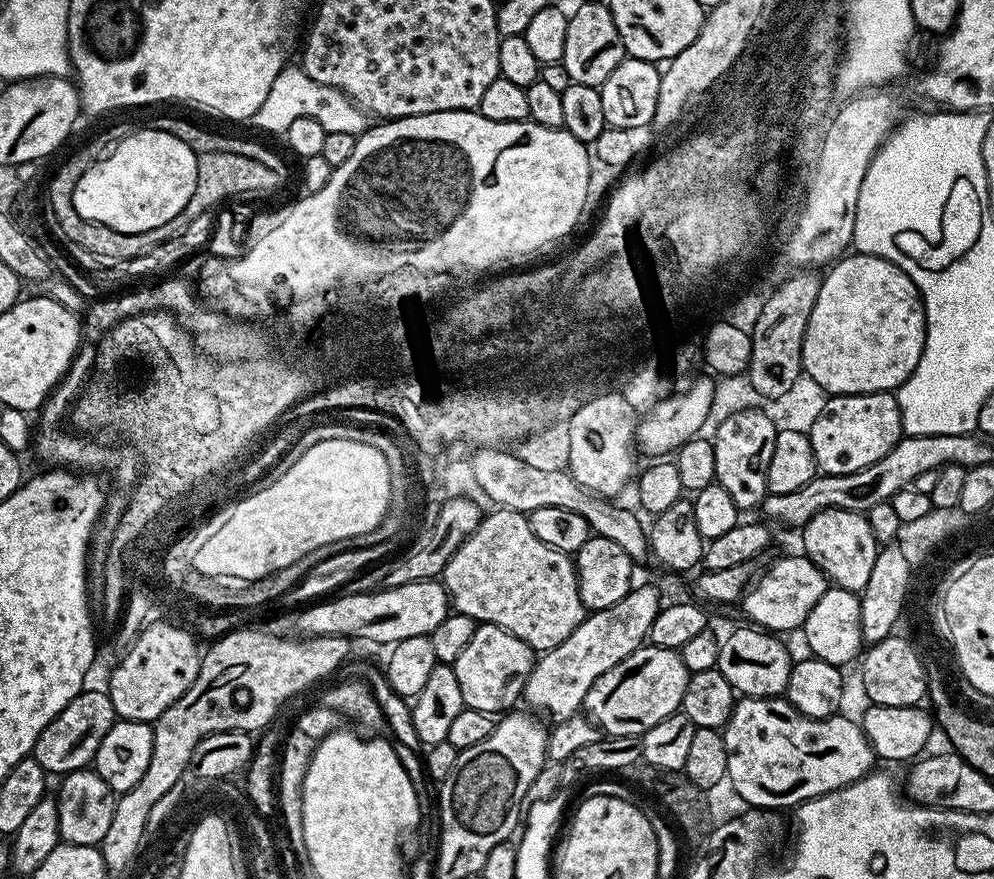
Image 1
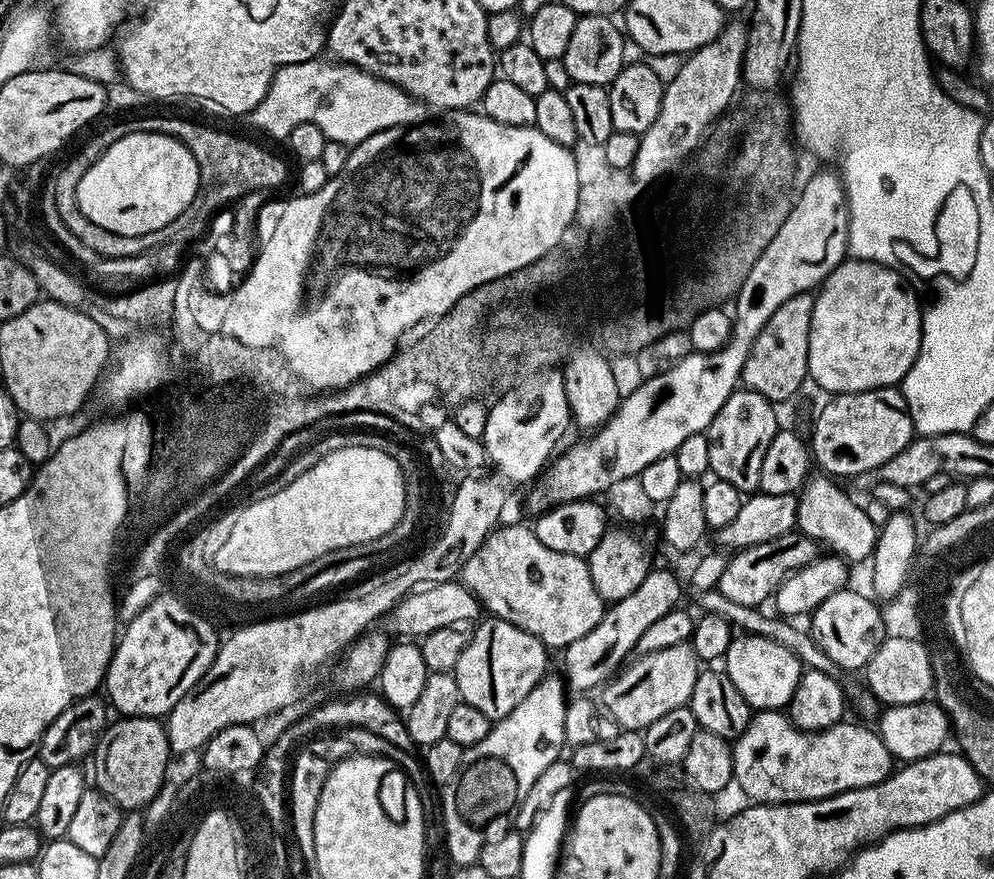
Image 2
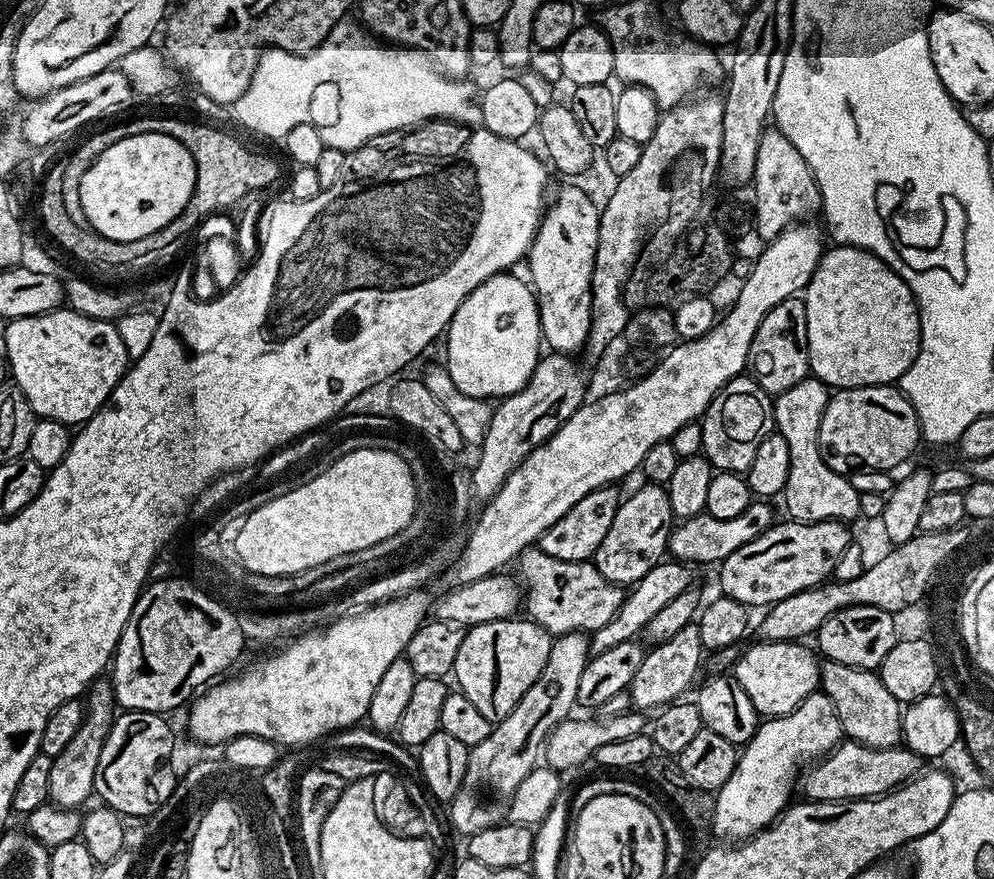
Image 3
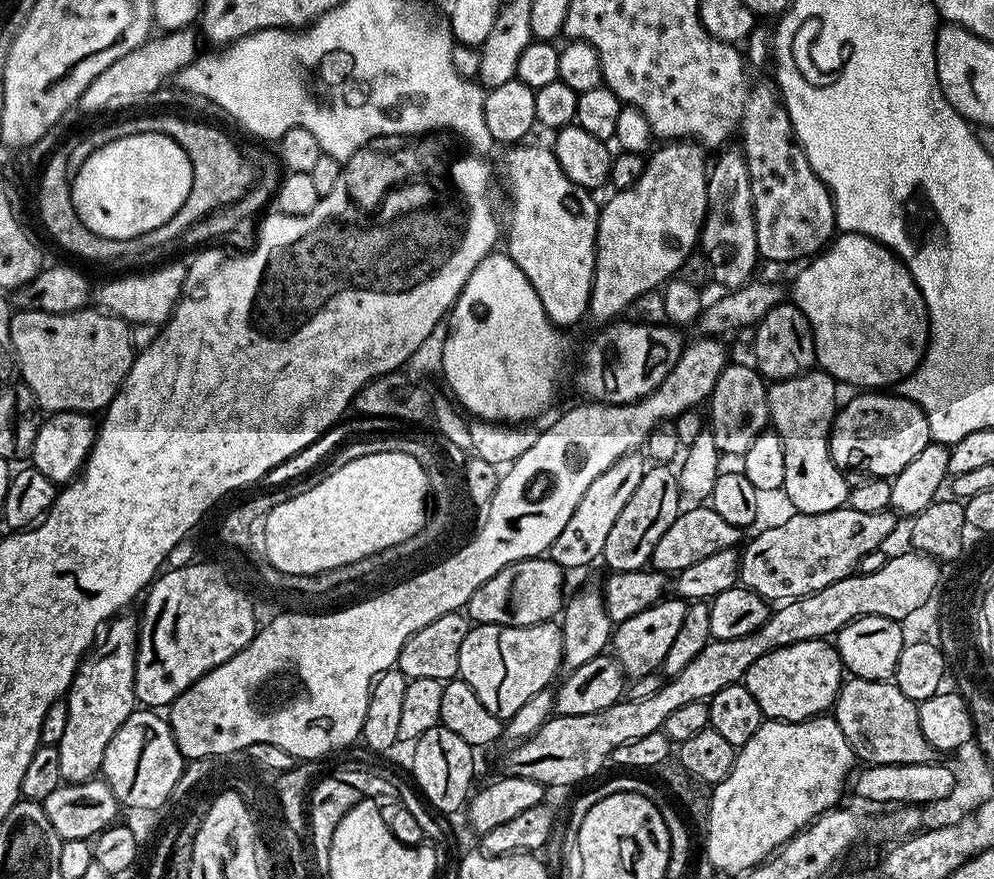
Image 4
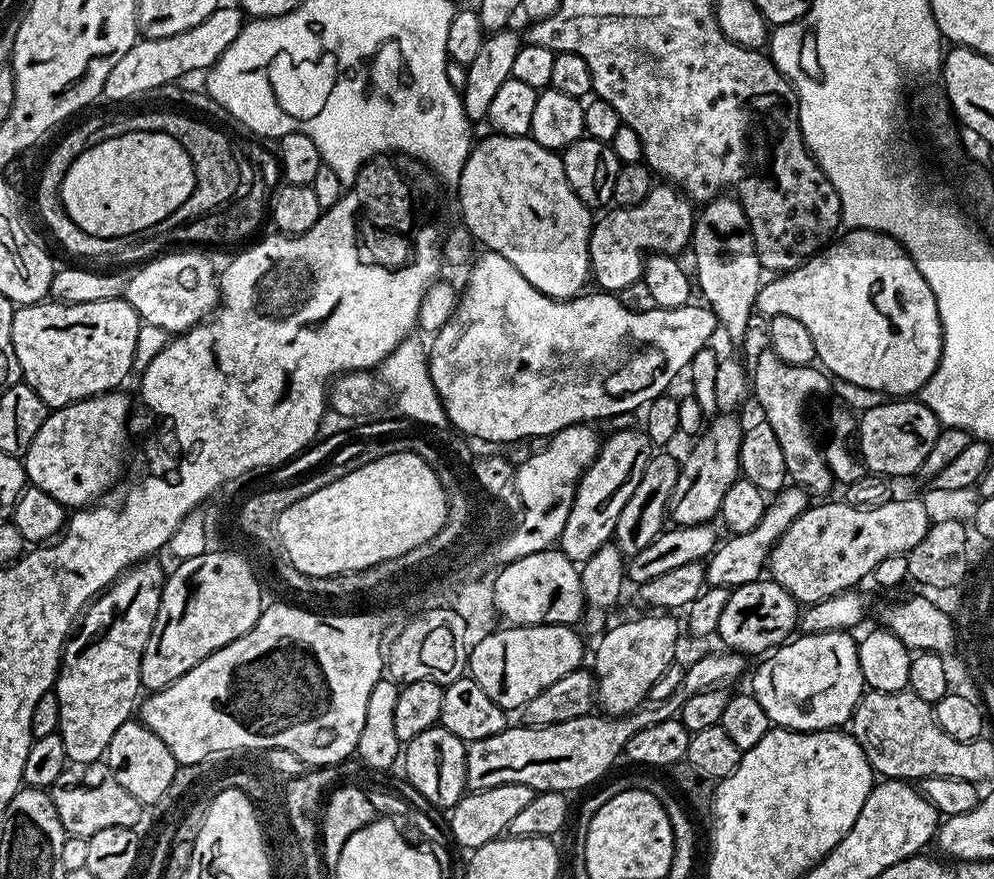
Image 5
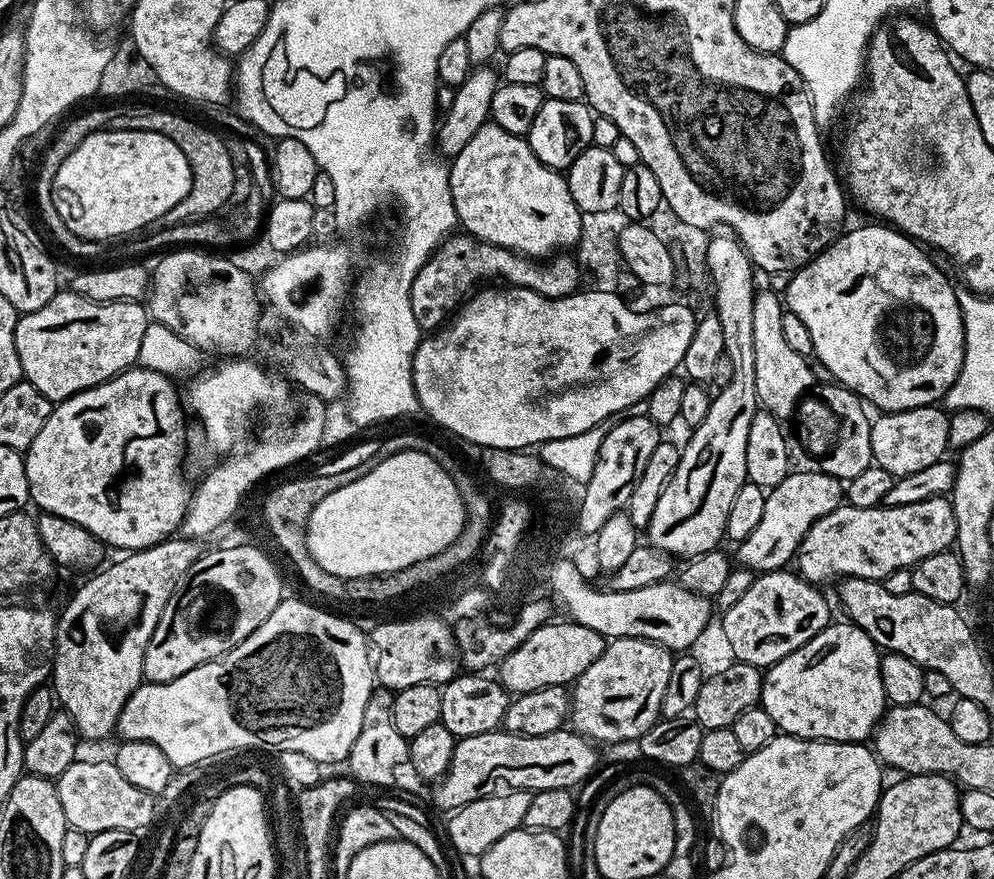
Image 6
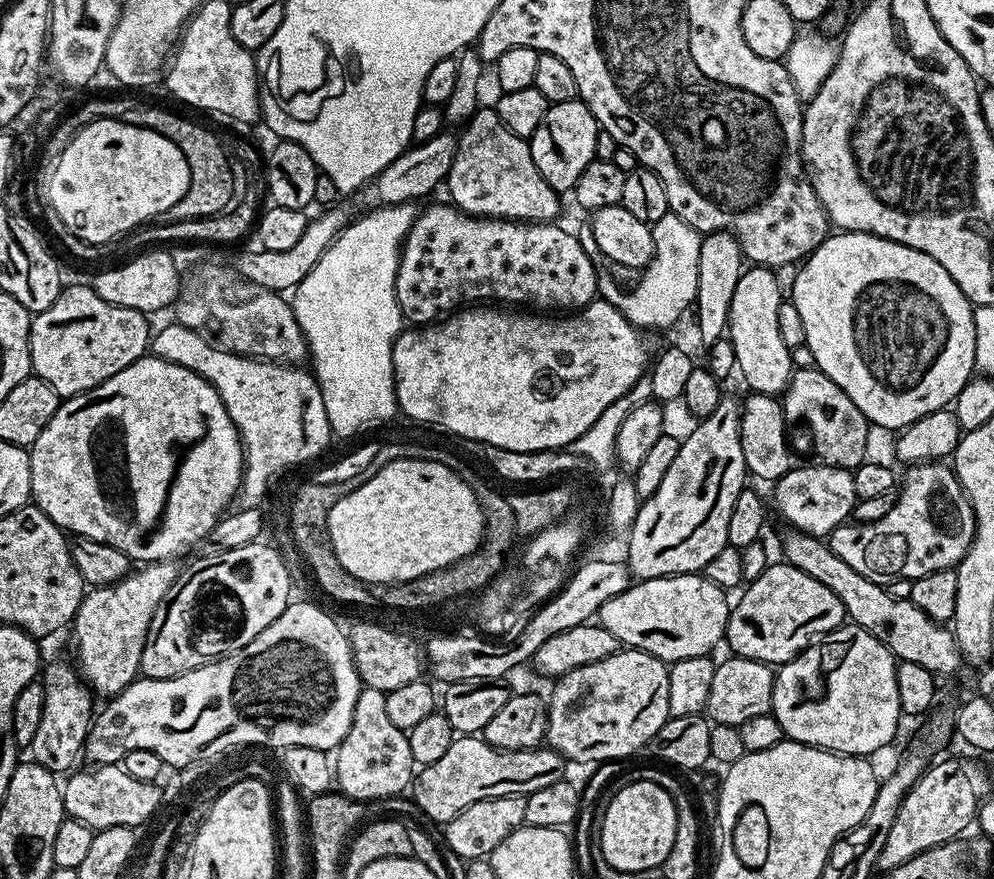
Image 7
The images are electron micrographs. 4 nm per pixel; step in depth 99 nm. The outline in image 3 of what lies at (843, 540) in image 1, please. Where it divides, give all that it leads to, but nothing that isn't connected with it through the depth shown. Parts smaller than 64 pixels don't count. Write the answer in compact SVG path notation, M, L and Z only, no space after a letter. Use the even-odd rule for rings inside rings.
M815 378L798 382L790 390L779 393L774 400L774 428L786 438L790 449L790 474L782 493L793 521L813 524L819 520L852 522L860 516L860 493L843 472L830 470L820 453L822 414L828 405L830 389Z

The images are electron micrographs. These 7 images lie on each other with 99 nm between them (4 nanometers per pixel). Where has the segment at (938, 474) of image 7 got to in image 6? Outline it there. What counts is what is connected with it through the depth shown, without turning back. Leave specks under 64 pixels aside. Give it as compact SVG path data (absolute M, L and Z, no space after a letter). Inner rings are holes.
M943 496L893 508L855 508L845 503L818 518L818 522L806 530L794 564L799 575L817 586L823 585L823 580L835 581L846 576L883 582L896 571L911 569L913 564L922 562L922 558L930 558L930 554L949 551L955 543L952 501Z

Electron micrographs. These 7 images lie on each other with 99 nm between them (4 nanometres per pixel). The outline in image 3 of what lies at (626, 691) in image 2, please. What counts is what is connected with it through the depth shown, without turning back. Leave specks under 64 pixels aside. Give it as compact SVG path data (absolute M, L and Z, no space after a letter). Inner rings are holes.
M693 622L682 626L678 634L674 634L668 640L659 641L656 648L647 653L640 667L640 672L634 674L631 693L632 702L640 710L659 710L666 704L679 701L680 696L692 683L695 685L696 671L700 668L700 659L706 656L706 650L702 646L702 634L698 634L698 623Z

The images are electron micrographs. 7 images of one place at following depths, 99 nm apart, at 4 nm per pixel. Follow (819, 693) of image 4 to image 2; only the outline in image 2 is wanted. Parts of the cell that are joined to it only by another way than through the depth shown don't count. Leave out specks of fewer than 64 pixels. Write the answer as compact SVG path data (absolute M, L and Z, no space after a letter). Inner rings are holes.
M740 634L733 639L722 657L723 671L727 672L730 682L738 686L738 694L754 710L784 710L794 698L794 690L802 675L802 665L786 646L770 638Z

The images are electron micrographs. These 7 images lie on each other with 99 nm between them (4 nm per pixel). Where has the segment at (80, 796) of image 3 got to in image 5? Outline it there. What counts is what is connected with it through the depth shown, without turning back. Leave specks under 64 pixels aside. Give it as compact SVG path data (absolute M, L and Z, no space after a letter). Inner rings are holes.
M149 558L140 561L138 564L133 564L132 567L129 568L124 575L117 578L109 588L104 589L104 591L84 609L82 615L79 617L78 627L69 635L68 642L64 646L64 654L60 658L60 670L56 674L54 691L58 698L58 710L60 711L60 726L58 731L60 737L62 737L62 746L66 746L66 758L68 759L69 765L94 764L103 761L108 747L110 746L110 738L114 738L115 732L118 731L118 726L122 726L128 720L133 719L134 713L137 711L138 701L142 696L142 685L140 683L142 654L146 650L146 642L154 630L154 622L158 618L158 606L160 605L162 590L164 589L164 580L162 579L162 572L160 576L160 564L158 561L159 559Z

